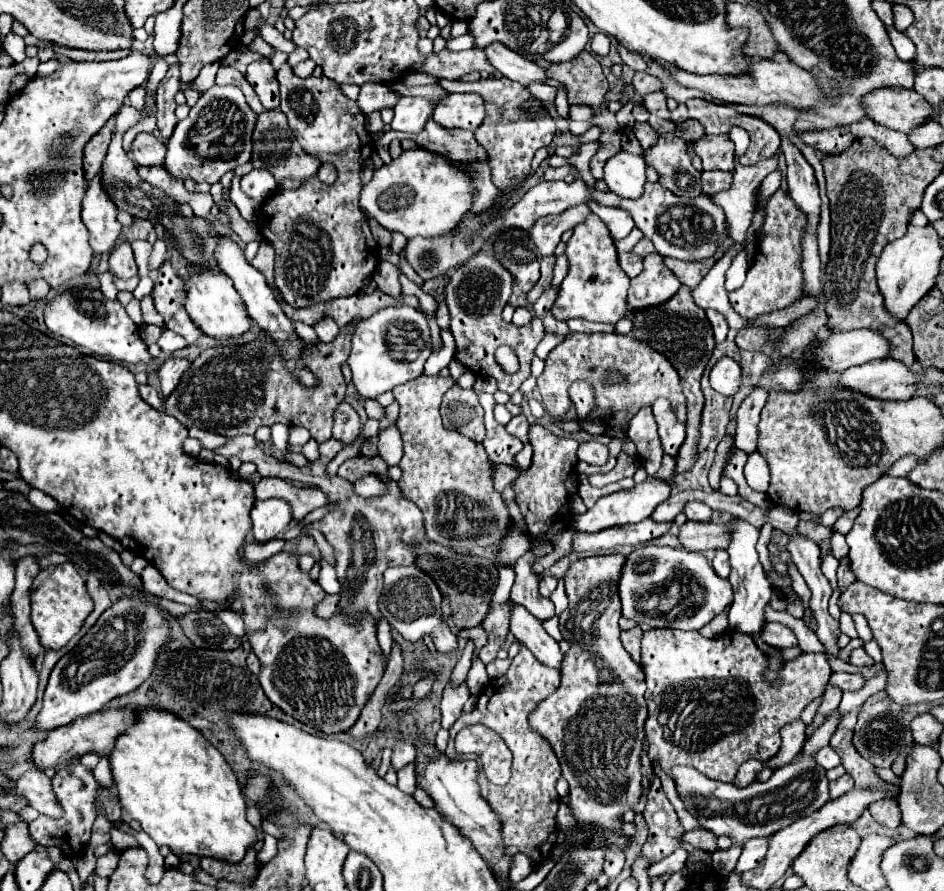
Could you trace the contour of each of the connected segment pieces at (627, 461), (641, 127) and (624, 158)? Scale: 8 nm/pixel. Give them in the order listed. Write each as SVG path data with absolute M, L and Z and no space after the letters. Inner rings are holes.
M622 452L622 454L618 456L616 466L614 466L608 474L604 474L604 476L590 476L588 480L590 480L592 486L606 486L606 484L618 482L618 480L622 480L622 478L626 478L626 476L634 476L634 472L638 470L639 466L639 460L634 460L632 456L628 456L628 454Z
M636 124L634 126L634 136L638 138L638 142L642 146L642 154L646 154L646 150L650 150L660 138L658 132L654 132L648 124Z
M620 150L604 166L604 182L622 198L636 200L642 196L646 184L646 160L640 154L628 154Z

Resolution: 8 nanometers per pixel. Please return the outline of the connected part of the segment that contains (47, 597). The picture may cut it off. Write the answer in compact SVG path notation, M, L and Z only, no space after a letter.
M70 562L58 564L56 568L42 570L34 584L40 584L32 592L32 624L40 636L40 644L48 650L60 650L76 636L84 624L84 620L94 610L94 602L86 590L86 580L78 574L76 566Z

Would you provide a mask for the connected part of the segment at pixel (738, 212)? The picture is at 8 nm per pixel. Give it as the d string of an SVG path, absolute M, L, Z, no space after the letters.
M778 156L758 162L754 166L748 166L748 168L736 164L732 186L710 198L714 200L714 204L724 208L724 214L730 224L730 234L736 242L744 242L744 234L756 210L756 190L760 182L764 180L764 176L776 170L776 160Z

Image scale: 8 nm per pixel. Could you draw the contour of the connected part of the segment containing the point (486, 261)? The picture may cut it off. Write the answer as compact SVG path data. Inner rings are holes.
M478 252L450 274L450 280L444 288L446 304L450 308L450 318L452 318L450 330L456 338L454 358L474 374L496 378L498 390L510 396L530 376L530 360L534 356L538 342L545 334L545 328L540 320L532 320L528 326L522 326L522 328L514 326L512 322L504 322L502 308L508 304L508 298L512 294L512 284L514 284L514 278L510 276L510 272L506 272L506 268L502 268L502 264L498 264L498 260L494 260L494 256L486 252ZM498 346L510 346L518 354L520 370L516 374L506 374L496 364L494 350Z

